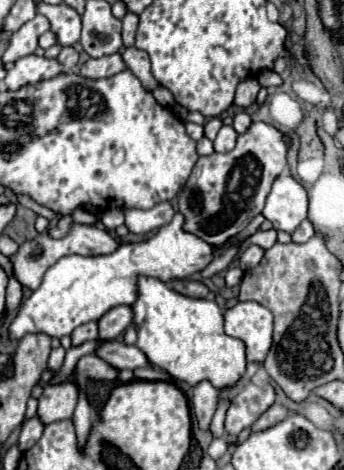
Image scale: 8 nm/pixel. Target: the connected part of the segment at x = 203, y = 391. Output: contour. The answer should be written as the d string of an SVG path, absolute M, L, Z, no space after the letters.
M200 381L194 387L192 405L194 405L194 413L196 413L196 419L198 419L200 427L208 429L210 419L216 411L216 405L218 405L218 389L210 381Z

